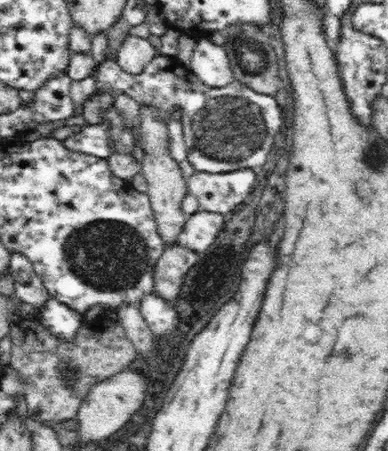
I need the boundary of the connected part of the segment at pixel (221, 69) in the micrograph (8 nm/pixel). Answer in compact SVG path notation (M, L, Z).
M198 37L189 66L193 77L212 88L235 81L226 50L205 37Z

